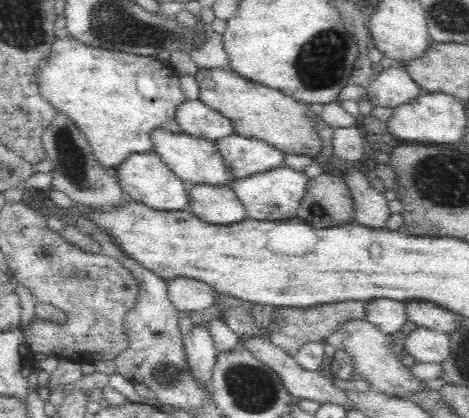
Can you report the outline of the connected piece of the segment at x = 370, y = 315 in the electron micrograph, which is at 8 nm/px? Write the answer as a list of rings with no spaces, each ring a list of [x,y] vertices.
[[[392,299],[366,301],[366,318],[370,325],[386,336],[402,331],[409,321],[406,303]]]

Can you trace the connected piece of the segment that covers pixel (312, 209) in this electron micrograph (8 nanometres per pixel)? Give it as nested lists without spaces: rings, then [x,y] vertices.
[[[322,173],[309,180],[297,218],[313,228],[335,228],[354,221],[353,195],[344,177]]]

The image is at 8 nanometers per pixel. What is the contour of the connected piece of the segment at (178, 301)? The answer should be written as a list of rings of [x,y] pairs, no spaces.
[[[179,278],[166,281],[167,296],[180,312],[202,312],[214,308],[219,320],[226,322],[226,314],[233,307],[220,304],[220,293],[201,280]]]

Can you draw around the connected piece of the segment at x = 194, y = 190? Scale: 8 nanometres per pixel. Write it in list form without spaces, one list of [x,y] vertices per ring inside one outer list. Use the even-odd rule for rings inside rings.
[[[188,187],[190,205],[188,212],[198,219],[220,227],[230,227],[247,220],[247,213],[231,188]]]

